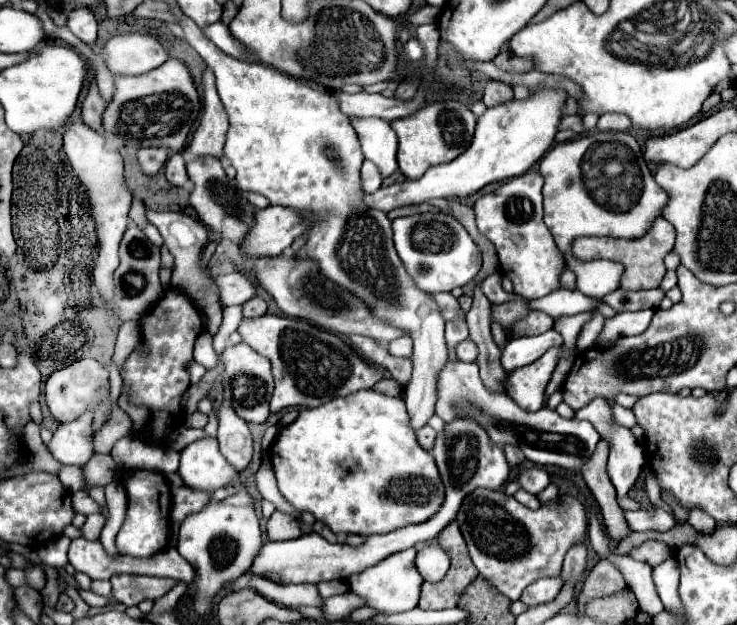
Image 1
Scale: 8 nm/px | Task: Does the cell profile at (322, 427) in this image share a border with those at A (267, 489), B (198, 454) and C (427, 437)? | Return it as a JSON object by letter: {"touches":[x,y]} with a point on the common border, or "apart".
{"A":{"touches":[280,492]},"B":"apart","C":{"touches":[419,442]}}

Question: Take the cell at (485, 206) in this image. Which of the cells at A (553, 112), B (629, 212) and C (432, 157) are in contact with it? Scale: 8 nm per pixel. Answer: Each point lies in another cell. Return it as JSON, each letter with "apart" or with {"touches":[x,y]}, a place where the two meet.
{"A":{"touches":[519,175]},"B":{"touches":[543,219]},"C":"apart"}

